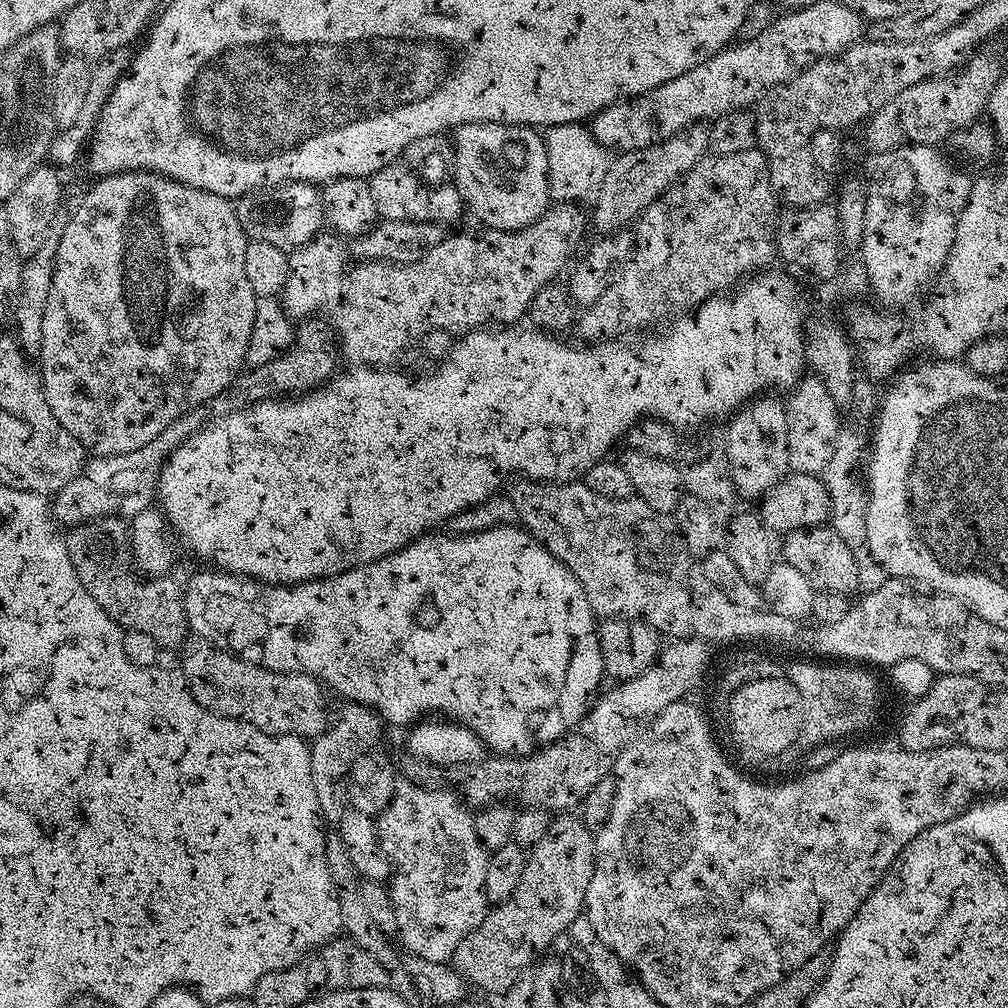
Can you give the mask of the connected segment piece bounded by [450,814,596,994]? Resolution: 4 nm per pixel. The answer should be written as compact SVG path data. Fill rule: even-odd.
M560 814L553 819L550 830L527 853L522 882L506 902L495 905L486 914L482 926L470 930L450 964L474 989L499 994L510 990L519 976L533 967L537 958L556 939L567 933L569 926L585 911L586 890L596 865L596 842L593 829L586 827L575 815Z

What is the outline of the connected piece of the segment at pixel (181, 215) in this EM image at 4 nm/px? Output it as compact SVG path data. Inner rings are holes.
M119 172L113 176L101 176L95 183L81 198L72 217L60 228L52 289L42 318L38 371L40 379L44 381L46 402L50 402L50 410L54 410L54 418L62 422L69 434L78 438L85 453L113 456L130 454L130 450L142 450L142 446L154 442L154 438L158 438L158 434L162 434L170 422L192 408L207 405L207 400L222 395L227 388L235 385L236 377L241 375L248 358L250 330L254 328L254 310L258 298L254 290L250 290L250 282L246 279L246 246L249 238L238 222L236 209L229 197L186 186L157 172Z

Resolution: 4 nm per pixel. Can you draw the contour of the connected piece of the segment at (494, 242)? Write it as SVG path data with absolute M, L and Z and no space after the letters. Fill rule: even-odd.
M576 202L553 203L548 211L543 212L533 224L526 226L522 230L514 230L513 232L503 232L502 230L490 228L480 230L477 236L452 236L452 234L448 234L445 235L442 242L438 242L438 246L434 246L434 250L424 253L423 258L418 262L410 262L409 264L385 264L382 260L353 262L350 259L350 252L346 247L345 241L339 235L321 234L315 236L310 242L303 244L301 248L291 249L288 258L288 277L286 278L286 284L282 293L282 307L285 313L296 322L315 316L323 318L328 327L336 334L339 355L343 359L345 356L350 362L349 365L352 366L391 365L397 359L397 356L400 355L401 351L411 347L414 342L419 341L420 337L425 336L430 330L446 330L453 334L463 334L477 328L487 328L489 326L512 326L527 317L528 307L534 298L534 294L538 294L538 290L542 290L542 286L553 283L559 277L556 275L560 271L563 273L569 267L570 261L573 259L572 251L579 246L580 239L584 236L584 227L587 229L590 224L586 212L583 212L580 208L583 207Z

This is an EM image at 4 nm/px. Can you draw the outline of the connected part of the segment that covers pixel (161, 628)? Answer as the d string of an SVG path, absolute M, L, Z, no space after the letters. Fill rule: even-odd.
M103 516L93 520L85 520L67 529L64 545L70 554L70 562L74 562L74 570L78 574L78 582L86 586L86 594L106 610L112 623L130 632L150 634L161 649L179 649L189 635L188 619L182 599L181 589L176 588L172 578L145 578L139 574L131 574L120 568L120 551L130 544L130 524L123 516Z

